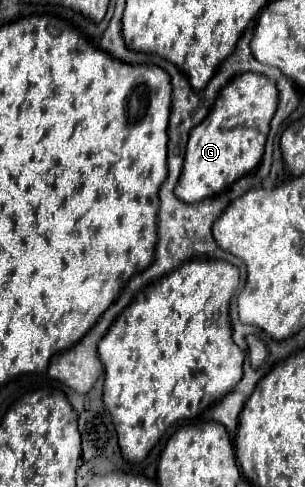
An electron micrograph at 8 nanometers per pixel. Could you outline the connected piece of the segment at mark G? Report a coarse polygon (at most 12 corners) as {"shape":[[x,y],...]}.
{"shape":[[228,82],[192,132],[176,196],[216,196],[262,160],[278,88]]}

